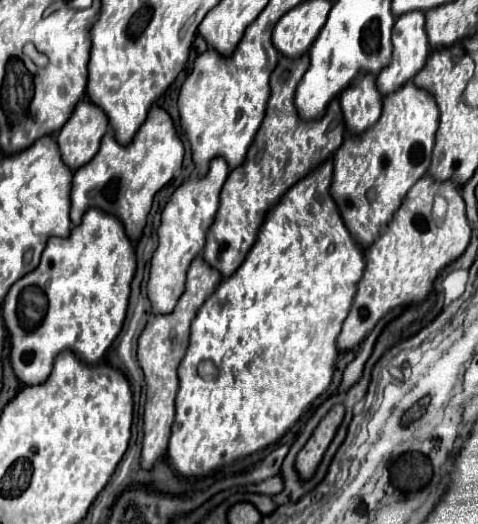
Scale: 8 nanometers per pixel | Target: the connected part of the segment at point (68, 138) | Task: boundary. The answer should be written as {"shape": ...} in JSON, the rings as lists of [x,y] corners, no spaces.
{"shape":[[[82,99],[56,137],[64,165],[70,167],[70,171],[86,165],[98,153],[106,131],[108,119],[102,109],[92,105],[88,99]]]}

